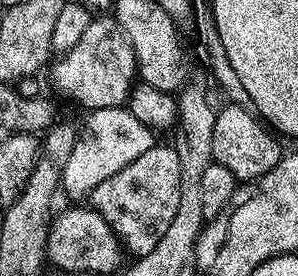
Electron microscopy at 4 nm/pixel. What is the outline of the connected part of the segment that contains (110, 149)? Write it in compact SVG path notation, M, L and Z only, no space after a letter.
M101 108L90 111L83 122L83 128L78 131L75 147L68 163L65 164L61 190L71 198L83 198L94 195L100 179L105 171L120 170L129 161L127 154L127 122L129 114L123 108Z

